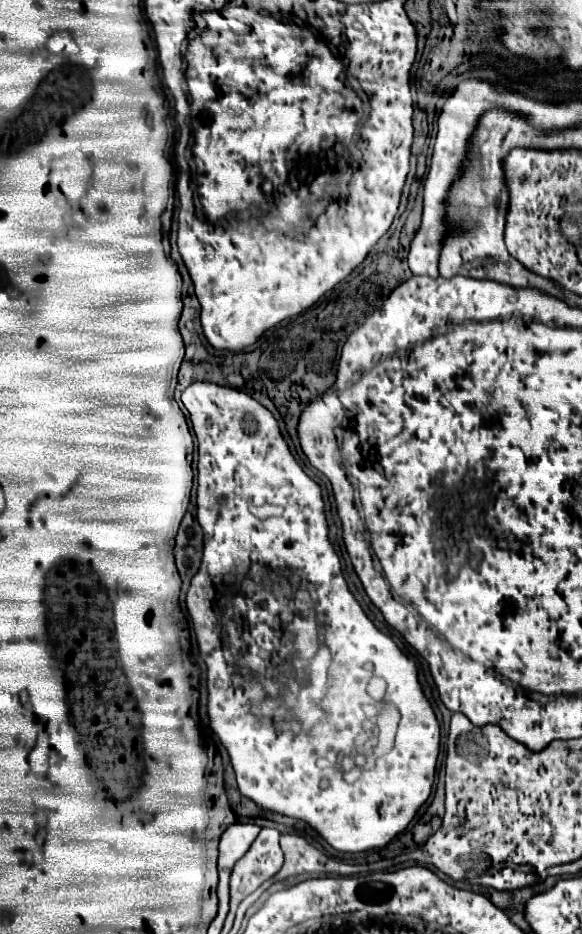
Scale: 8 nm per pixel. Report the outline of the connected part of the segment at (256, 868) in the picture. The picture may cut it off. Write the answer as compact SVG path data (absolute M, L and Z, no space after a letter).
M262 829L244 857L236 861L230 887L248 887L248 893L244 895L250 895L250 887L254 891L264 879L276 875L284 861L278 839L278 829Z

